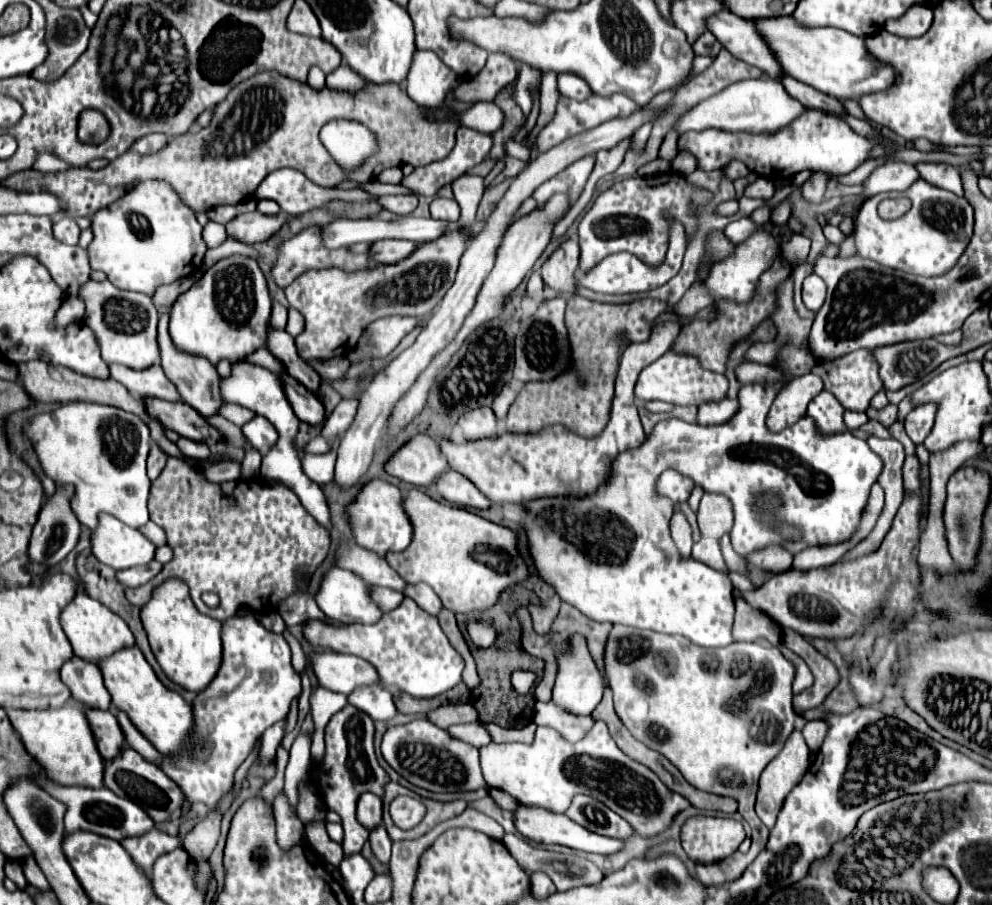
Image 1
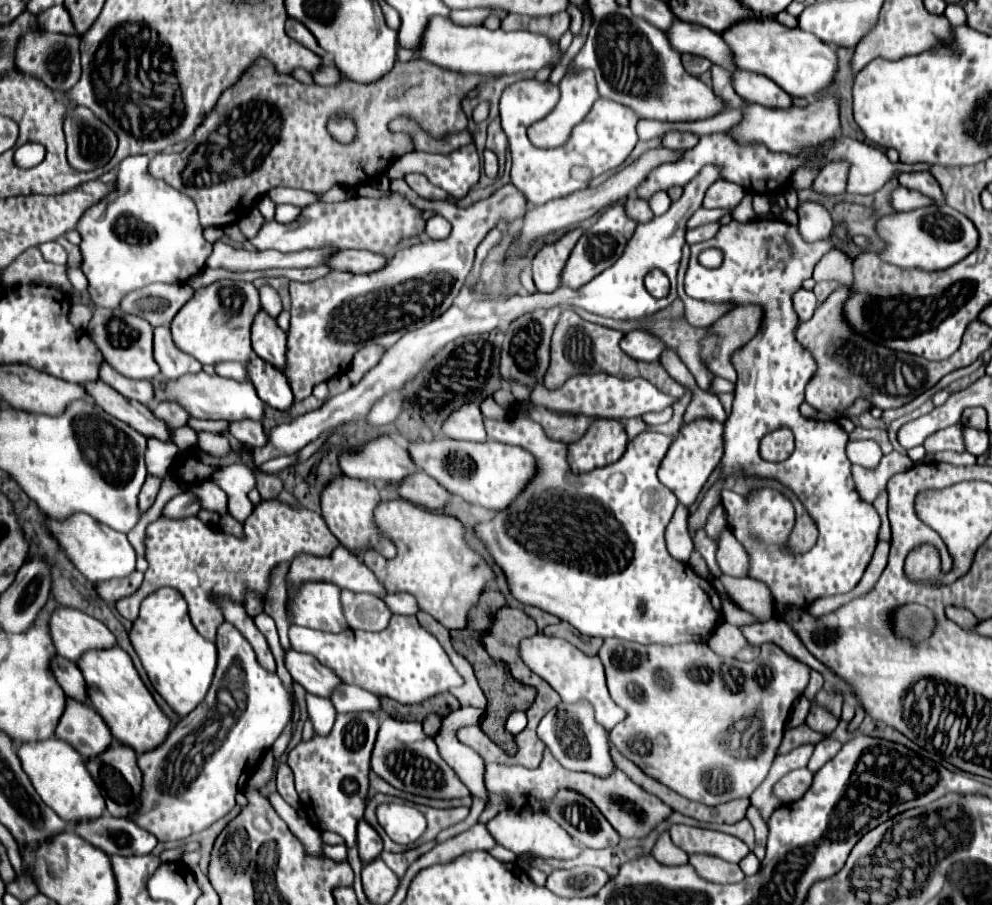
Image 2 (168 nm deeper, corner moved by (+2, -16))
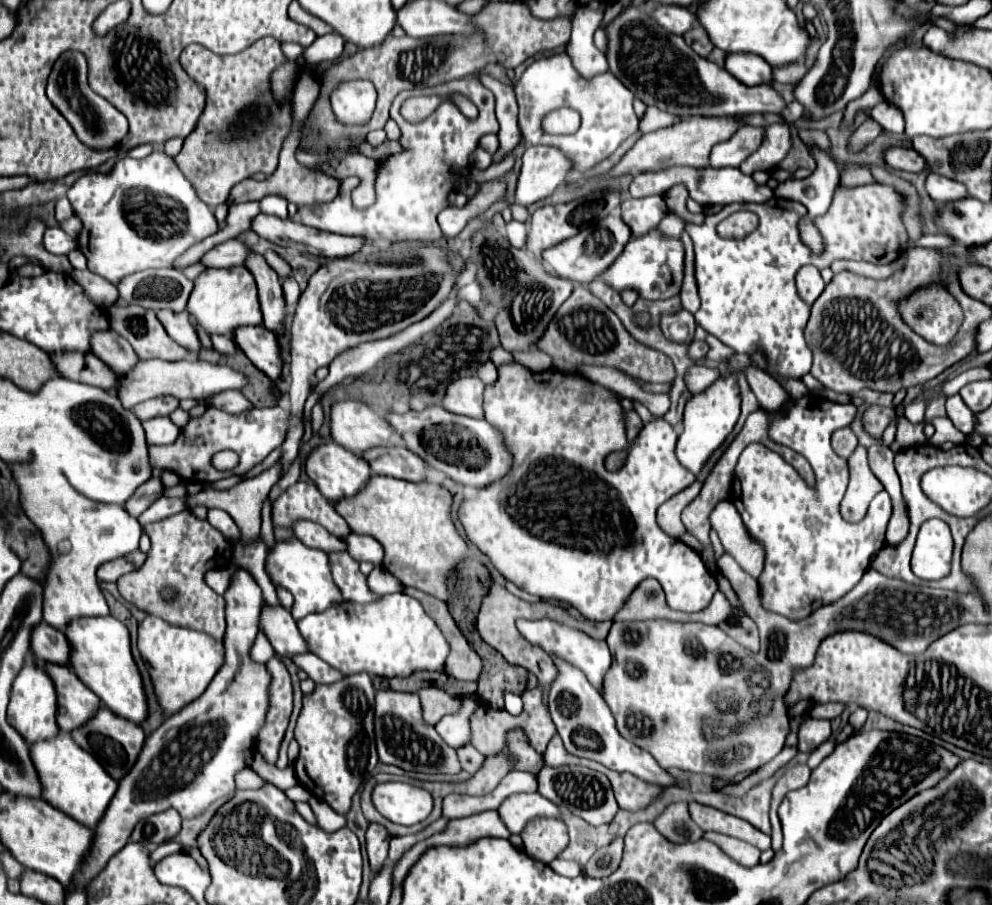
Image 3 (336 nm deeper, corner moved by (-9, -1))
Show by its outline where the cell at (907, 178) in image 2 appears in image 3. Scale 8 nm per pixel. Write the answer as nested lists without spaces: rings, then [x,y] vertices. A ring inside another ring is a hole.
[[[890,147],[884,155],[886,163],[894,169],[900,169],[900,171],[912,171],[912,173],[920,173],[920,171],[926,171],[928,169],[928,163],[926,159],[914,151],[914,149],[908,149],[908,147]]]

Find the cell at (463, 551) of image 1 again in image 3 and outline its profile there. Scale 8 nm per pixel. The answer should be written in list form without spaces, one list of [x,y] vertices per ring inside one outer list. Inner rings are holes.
[[[374,475],[370,479],[370,485],[366,485],[366,489],[362,489],[362,493],[358,493],[360,497],[350,497],[350,501],[342,501],[342,505],[334,505],[336,511],[346,519],[346,523],[350,525],[350,529],[354,533],[364,533],[364,535],[372,535],[374,539],[378,539],[384,547],[384,567],[402,581],[402,585],[406,587],[416,587],[428,595],[434,595],[442,601],[450,601],[452,593],[450,593],[450,579],[452,573],[456,571],[458,563],[464,561],[466,553],[468,553],[468,545],[464,543],[464,539],[460,537],[460,533],[454,527],[452,521],[452,495],[448,489],[436,485],[436,483],[410,483],[410,481],[398,481],[394,477],[382,477],[382,475]]]

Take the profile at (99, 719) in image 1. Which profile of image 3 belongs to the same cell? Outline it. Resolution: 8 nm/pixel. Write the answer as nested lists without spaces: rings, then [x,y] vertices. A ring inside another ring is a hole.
[[[50,663],[44,665],[50,677],[54,677],[58,689],[58,727],[62,725],[62,731],[72,733],[76,727],[86,725],[100,711],[102,701],[80,681],[72,669]]]

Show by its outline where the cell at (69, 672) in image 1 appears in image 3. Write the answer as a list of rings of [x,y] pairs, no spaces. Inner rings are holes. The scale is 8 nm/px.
[[[38,623],[38,629],[32,633],[30,649],[46,663],[70,667],[70,643],[62,631],[50,627],[48,623]]]

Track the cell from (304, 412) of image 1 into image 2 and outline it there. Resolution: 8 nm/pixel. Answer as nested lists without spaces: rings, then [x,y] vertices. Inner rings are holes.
[[[253,358],[247,364],[247,374],[249,374],[249,380],[255,384],[259,398],[267,406],[277,408],[277,410],[291,408],[293,394],[283,372],[275,372],[275,368],[271,368],[271,364],[267,364],[265,360]]]

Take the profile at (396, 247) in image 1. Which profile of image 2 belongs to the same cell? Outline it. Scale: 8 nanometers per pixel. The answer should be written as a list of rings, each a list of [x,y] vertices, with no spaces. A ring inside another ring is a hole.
[[[339,250],[327,264],[331,270],[345,270],[353,274],[367,274],[383,268],[387,258],[373,254],[369,250]]]

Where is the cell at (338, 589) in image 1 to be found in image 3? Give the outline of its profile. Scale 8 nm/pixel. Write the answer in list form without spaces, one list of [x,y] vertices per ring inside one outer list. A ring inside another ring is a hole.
[[[298,539],[284,541],[284,543],[276,541],[276,547],[274,547],[274,551],[270,553],[270,557],[266,561],[266,571],[272,579],[272,583],[284,585],[294,595],[292,617],[296,621],[306,617],[308,613],[322,613],[328,607],[340,605],[344,601],[340,589],[336,587],[336,583],[332,579],[328,555],[322,553],[320,549],[310,549],[310,547],[302,545]]]

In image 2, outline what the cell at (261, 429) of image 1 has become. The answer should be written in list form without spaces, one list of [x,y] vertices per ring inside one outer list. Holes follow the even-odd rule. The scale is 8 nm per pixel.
[[[233,420],[229,422],[227,430],[231,436],[251,446],[263,446],[267,440],[261,422],[255,422],[255,420]]]

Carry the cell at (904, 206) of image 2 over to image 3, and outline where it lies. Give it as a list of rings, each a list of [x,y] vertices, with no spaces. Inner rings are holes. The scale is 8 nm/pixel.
[[[930,173],[926,177],[926,191],[936,203],[956,201],[958,197],[966,197],[966,187],[962,183],[942,177],[942,175],[936,175],[936,173]]]

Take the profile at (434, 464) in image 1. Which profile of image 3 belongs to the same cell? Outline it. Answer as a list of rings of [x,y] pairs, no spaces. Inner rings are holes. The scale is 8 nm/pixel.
[[[342,401],[332,407],[332,437],[354,455],[372,447],[402,445],[402,439],[394,433],[386,417],[362,401]]]

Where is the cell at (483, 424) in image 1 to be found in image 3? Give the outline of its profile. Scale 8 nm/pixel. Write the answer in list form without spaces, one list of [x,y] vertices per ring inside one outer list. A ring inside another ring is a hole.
[[[466,377],[450,385],[444,397],[444,407],[456,415],[484,419],[482,399],[484,399],[484,383],[478,377]]]

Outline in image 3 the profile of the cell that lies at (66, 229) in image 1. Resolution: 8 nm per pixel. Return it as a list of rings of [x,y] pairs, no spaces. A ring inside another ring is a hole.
[[[60,227],[46,229],[46,233],[44,233],[44,245],[54,255],[66,255],[66,253],[70,253],[70,251],[74,251],[78,247],[76,239],[66,235]]]

